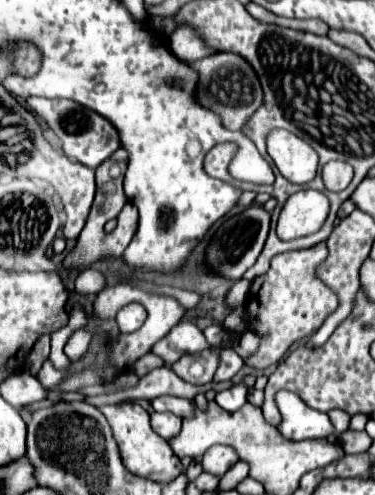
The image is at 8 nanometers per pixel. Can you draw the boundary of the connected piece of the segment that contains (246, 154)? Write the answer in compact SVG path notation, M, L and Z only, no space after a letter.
M238 148L238 154L228 166L230 174L236 180L244 182L254 182L254 184L272 184L274 174L268 162L260 156L256 148Z

